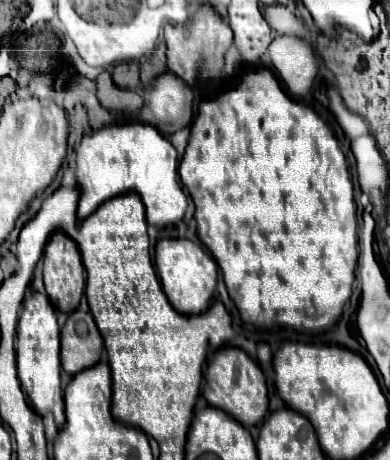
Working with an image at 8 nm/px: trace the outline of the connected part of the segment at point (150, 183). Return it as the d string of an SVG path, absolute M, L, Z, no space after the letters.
M107 125L97 133L85 135L77 147L77 185L81 189L77 221L81 223L113 197L137 193L145 205L147 223L159 229L177 225L187 211L187 197L179 183L177 165L179 157L175 147L149 125Z

